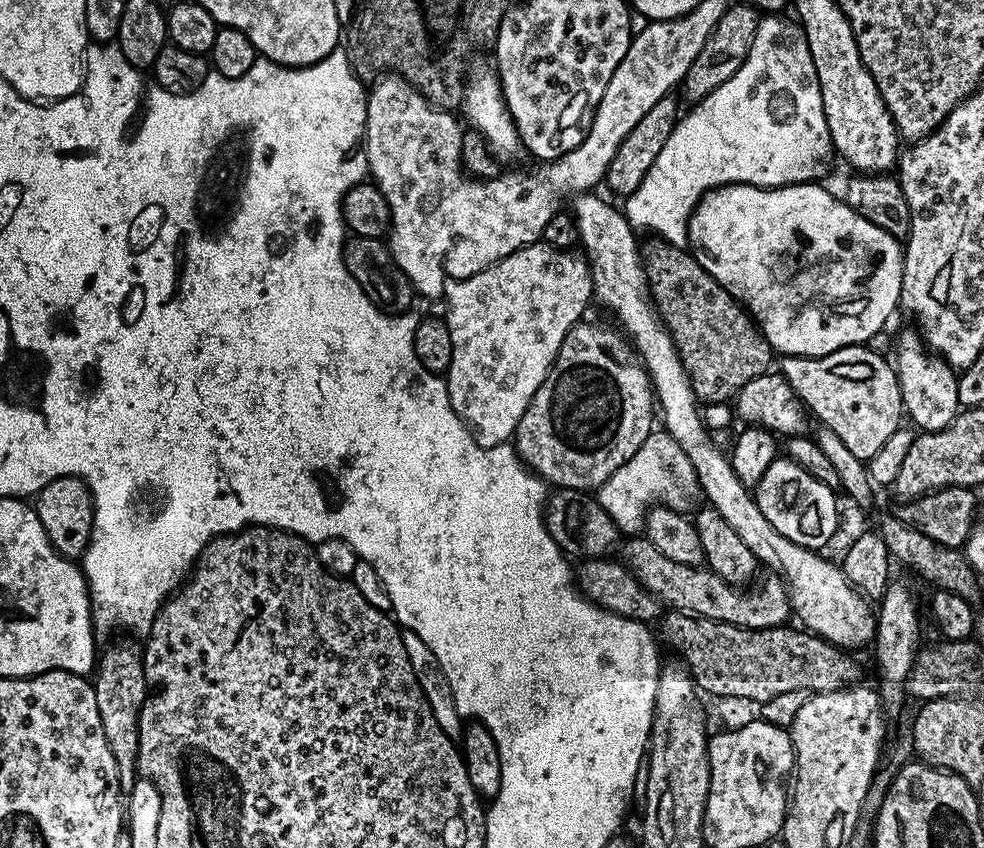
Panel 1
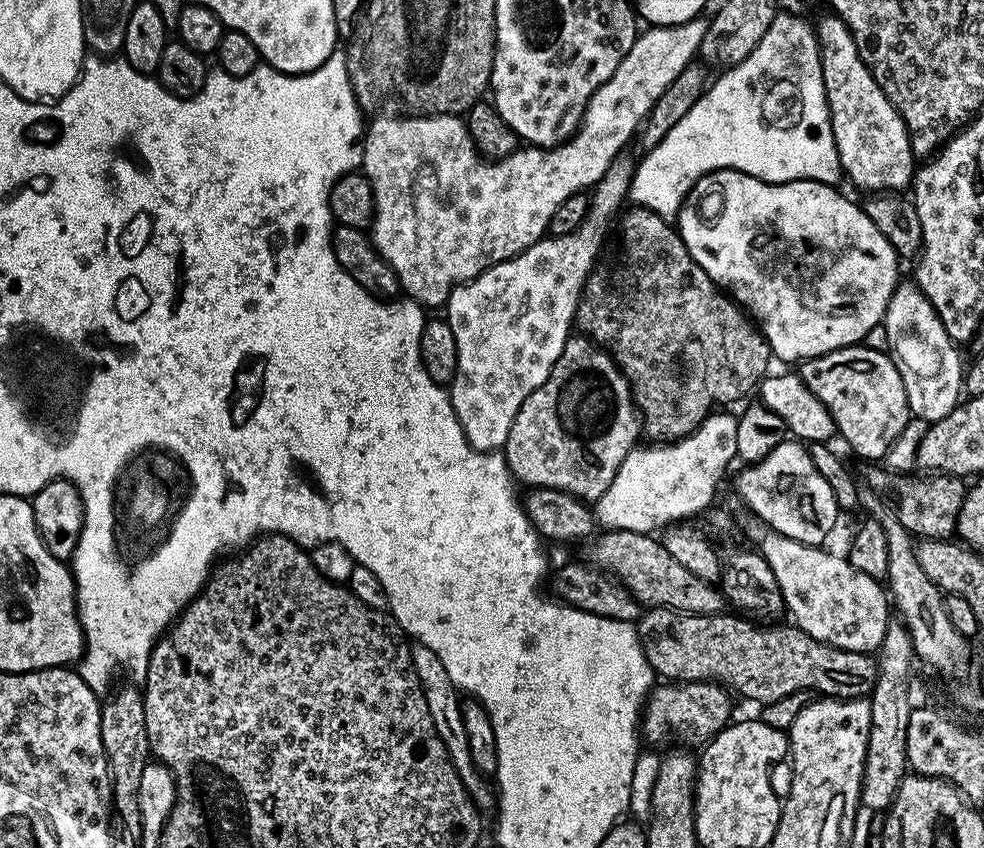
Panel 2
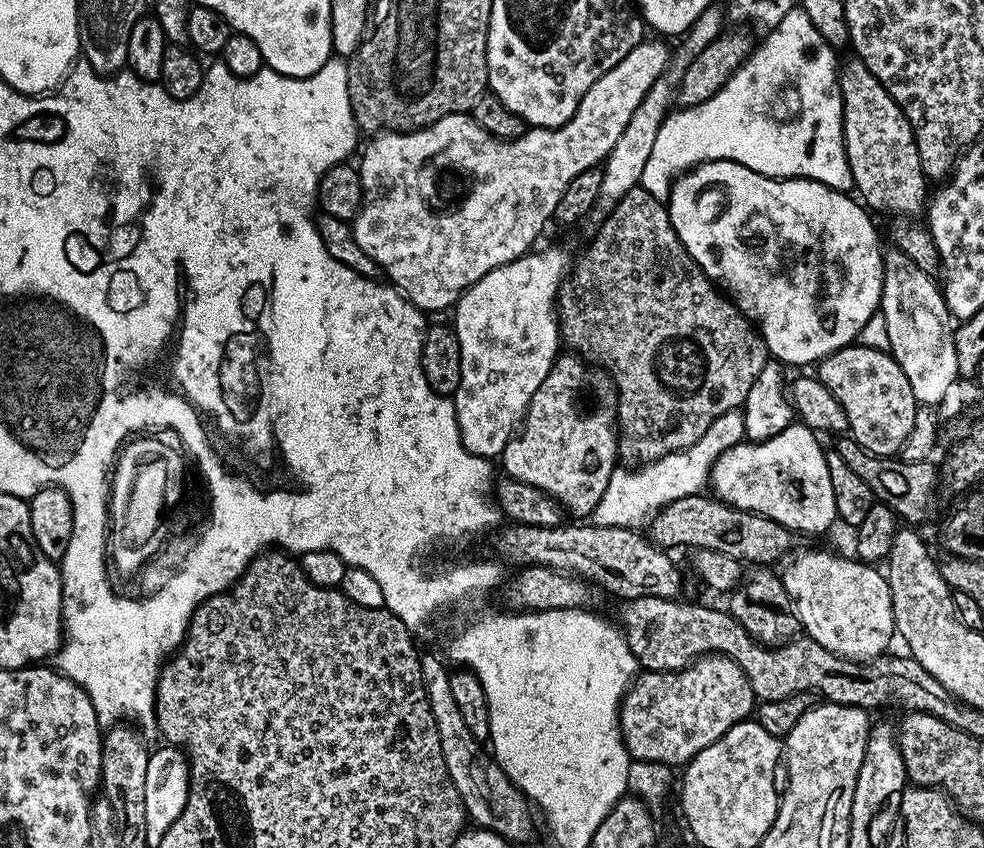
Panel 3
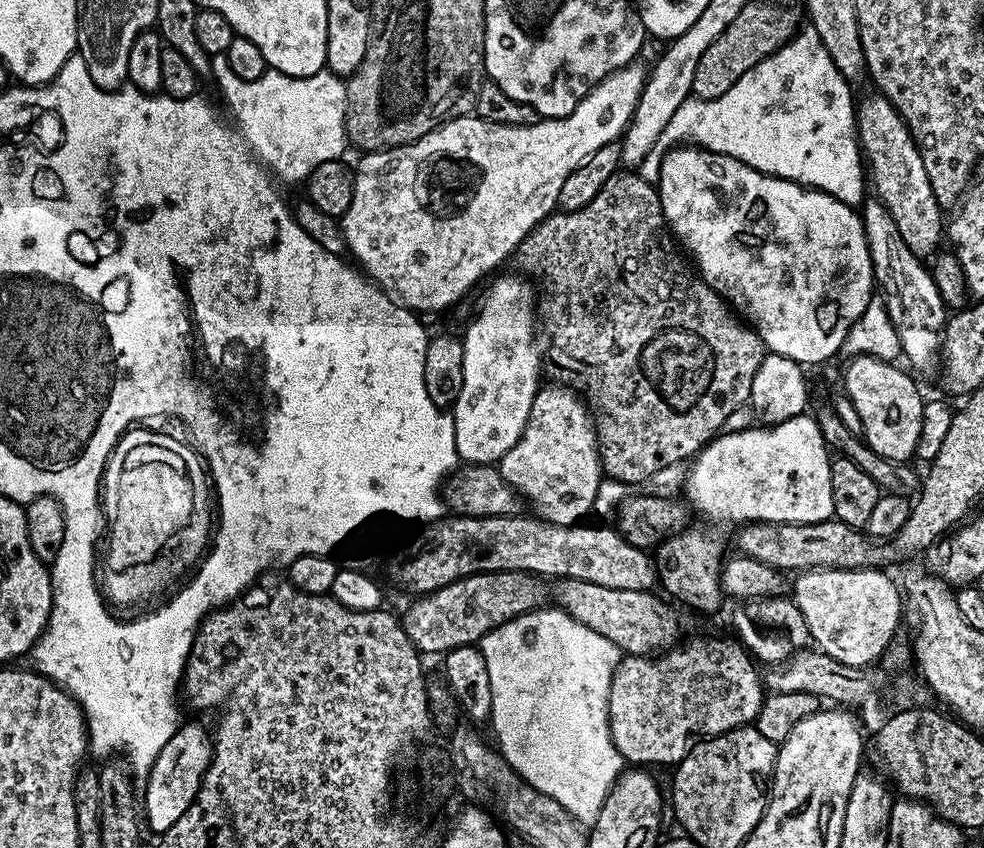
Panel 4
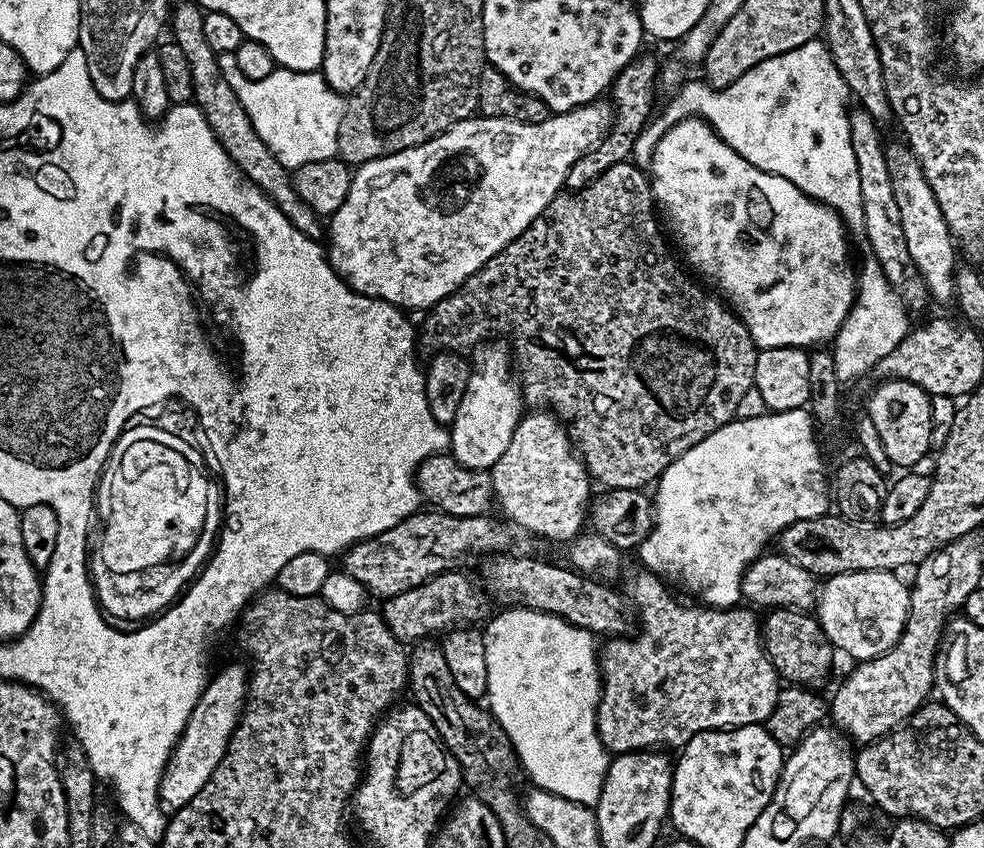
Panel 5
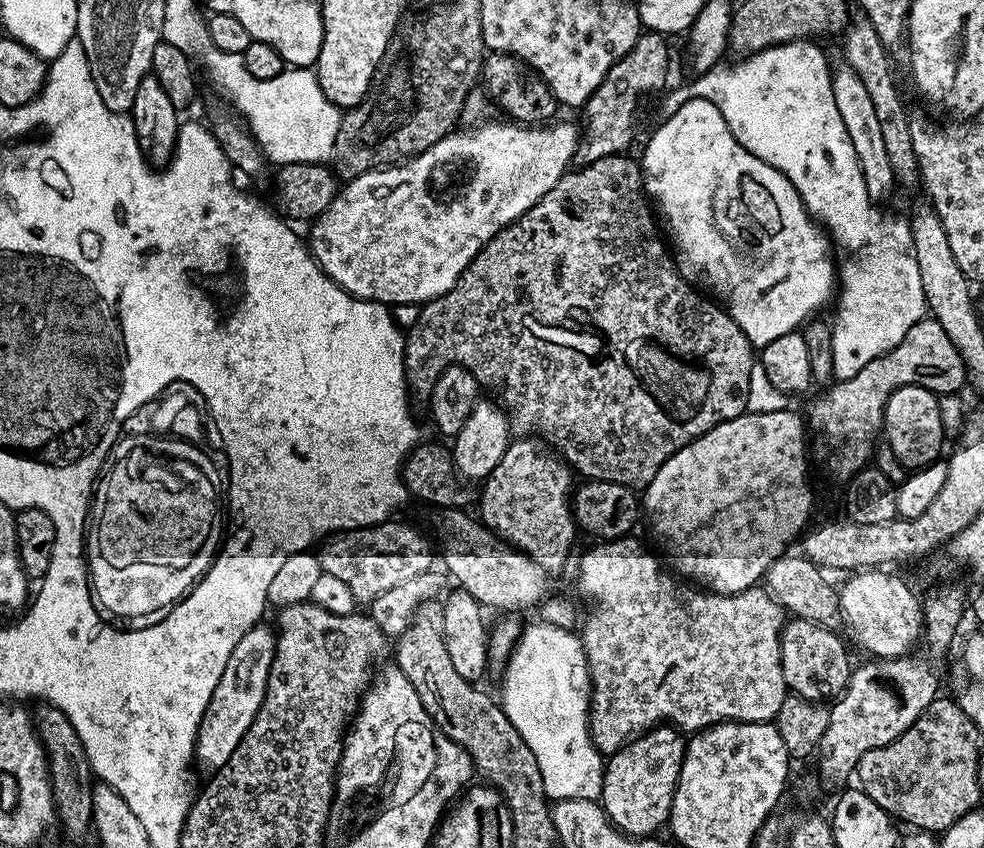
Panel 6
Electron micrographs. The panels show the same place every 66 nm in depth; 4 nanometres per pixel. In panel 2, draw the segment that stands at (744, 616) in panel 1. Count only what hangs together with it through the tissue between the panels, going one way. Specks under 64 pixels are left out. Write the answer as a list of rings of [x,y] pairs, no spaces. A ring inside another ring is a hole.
[[[622,529],[604,530],[588,546],[587,559],[595,567],[620,580],[641,605],[648,608],[673,608],[676,612],[686,612],[690,616],[719,616],[725,611],[726,601],[719,587],[686,570],[655,535]]]

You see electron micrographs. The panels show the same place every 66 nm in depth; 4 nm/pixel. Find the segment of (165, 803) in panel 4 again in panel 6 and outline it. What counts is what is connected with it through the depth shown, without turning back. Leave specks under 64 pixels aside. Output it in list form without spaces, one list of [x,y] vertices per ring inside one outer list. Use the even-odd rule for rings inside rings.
[[[264,627],[250,629],[236,642],[226,662],[226,670],[222,670],[222,678],[218,678],[218,686],[214,686],[214,694],[210,694],[210,702],[204,709],[204,717],[196,735],[194,760],[207,770],[222,767],[230,758],[238,742],[242,742],[246,730],[250,730],[262,706],[262,698],[266,698],[270,666],[276,653],[276,632],[271,627]]]

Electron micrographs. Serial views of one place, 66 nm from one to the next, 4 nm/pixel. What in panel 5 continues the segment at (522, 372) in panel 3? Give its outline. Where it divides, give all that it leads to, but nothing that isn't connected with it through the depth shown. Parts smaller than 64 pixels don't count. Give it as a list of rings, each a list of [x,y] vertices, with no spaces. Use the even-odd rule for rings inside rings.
[[[481,343],[475,349],[474,371],[469,375],[466,382],[466,394],[462,394],[462,402],[458,404],[458,414],[450,425],[450,455],[467,468],[490,470],[494,466],[494,462],[498,462],[498,458],[502,458],[506,446],[510,446],[510,438],[514,438],[514,430],[522,415],[522,409],[520,409],[522,389],[519,379],[514,375],[514,360],[510,355],[509,345],[492,343]]]

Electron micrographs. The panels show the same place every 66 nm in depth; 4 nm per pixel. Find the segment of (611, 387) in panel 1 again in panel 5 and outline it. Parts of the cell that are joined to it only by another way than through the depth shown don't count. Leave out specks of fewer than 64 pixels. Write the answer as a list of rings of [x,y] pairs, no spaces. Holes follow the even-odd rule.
[[[548,410],[521,415],[510,446],[490,471],[495,507],[500,507],[499,515],[521,533],[545,536],[561,546],[581,535],[594,484],[559,416]]]

